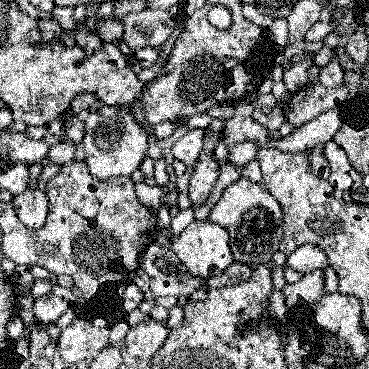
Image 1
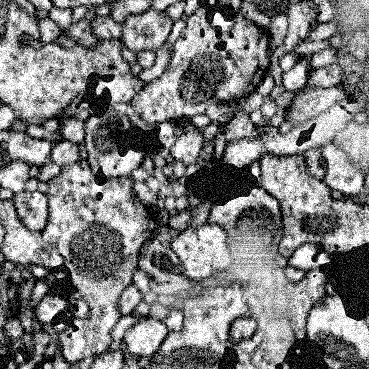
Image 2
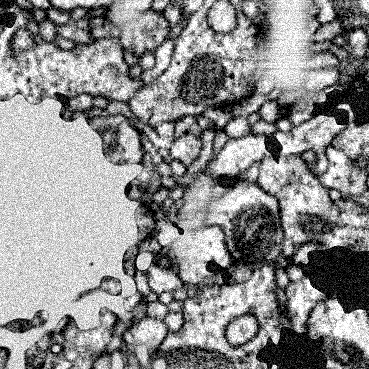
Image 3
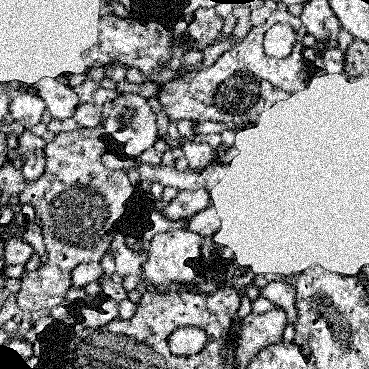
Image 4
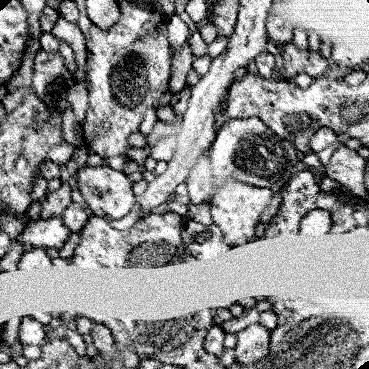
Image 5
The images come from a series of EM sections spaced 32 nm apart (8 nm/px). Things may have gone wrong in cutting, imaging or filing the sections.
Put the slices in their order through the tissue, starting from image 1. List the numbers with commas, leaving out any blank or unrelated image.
1, 2, 3, 4, 5

